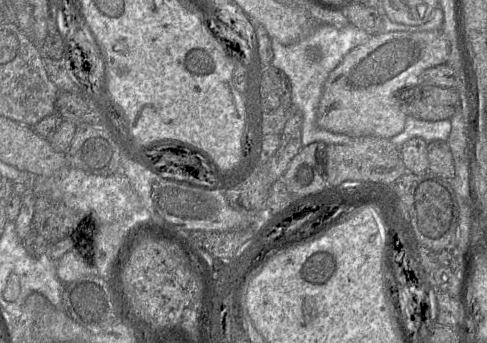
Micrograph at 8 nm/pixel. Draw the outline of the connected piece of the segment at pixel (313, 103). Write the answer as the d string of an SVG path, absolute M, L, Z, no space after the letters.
M352 24L343 28L318 25L310 35L293 44L283 45L278 41L272 41L273 58L271 65L282 71L288 78L292 104L302 113L302 146L314 142L323 142L326 145L346 145L352 143L353 139L357 139L319 128L316 124L316 110L322 95L323 85L329 73L337 67L349 51L366 43L370 37L370 34Z

